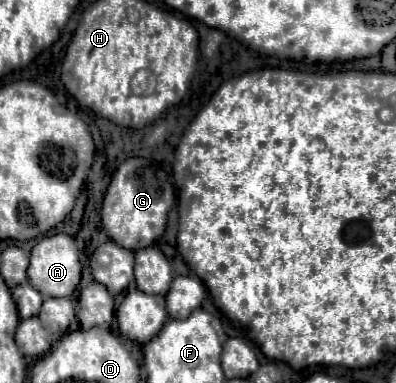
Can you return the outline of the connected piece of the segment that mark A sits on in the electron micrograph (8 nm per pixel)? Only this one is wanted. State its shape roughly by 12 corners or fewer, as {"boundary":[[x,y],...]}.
{"boundary":[[43,237],[29,283],[45,297],[71,297],[81,281],[73,237]]}

